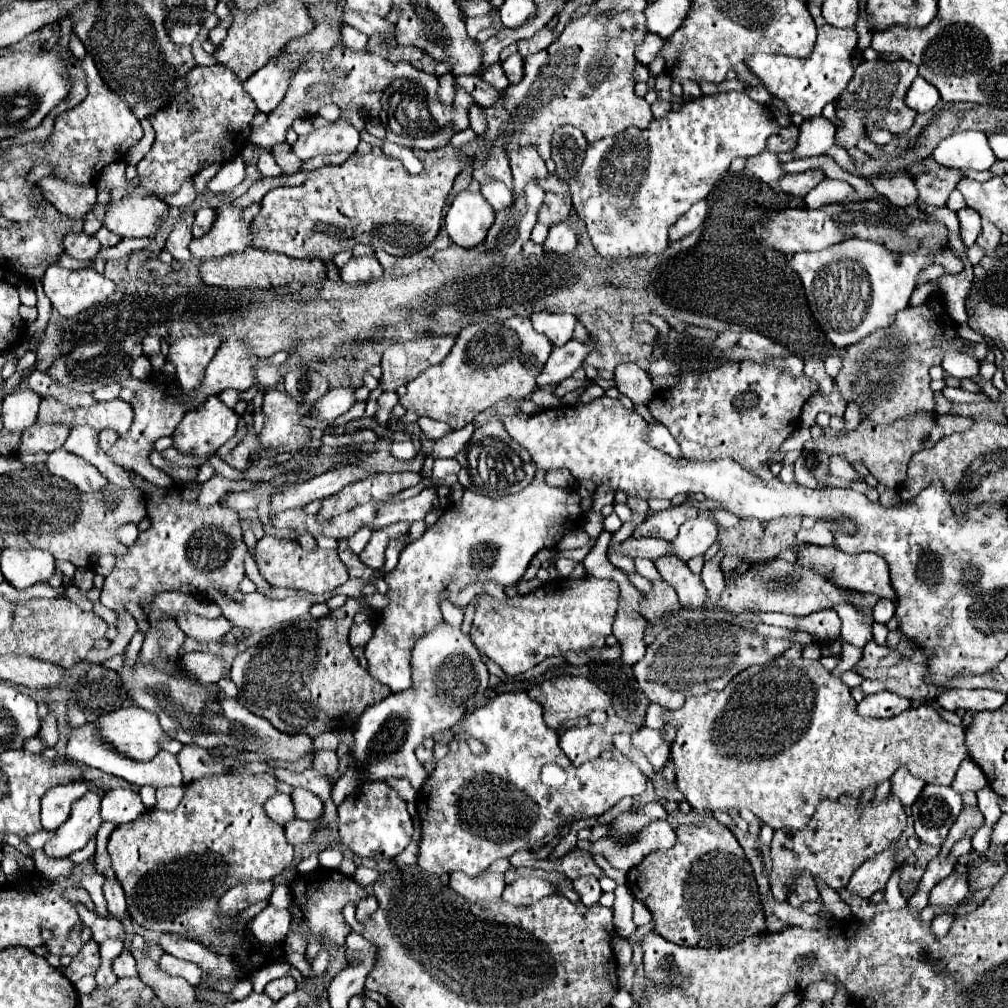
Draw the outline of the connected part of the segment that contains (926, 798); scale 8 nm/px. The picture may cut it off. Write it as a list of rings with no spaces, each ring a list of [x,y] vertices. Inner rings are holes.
[[[926,785],[912,805],[914,829],[920,841],[940,847],[962,811],[962,797],[944,785]]]

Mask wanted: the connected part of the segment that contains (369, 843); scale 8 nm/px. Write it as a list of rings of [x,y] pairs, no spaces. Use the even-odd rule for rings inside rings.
[[[362,783],[358,789],[354,789],[354,795],[348,795],[342,805],[338,807],[338,833],[342,845],[346,845],[352,853],[358,857],[370,857],[370,859],[394,859],[398,853],[406,849],[406,845],[412,839],[412,819],[406,811],[406,801],[400,799],[400,795],[388,787],[386,783]]]

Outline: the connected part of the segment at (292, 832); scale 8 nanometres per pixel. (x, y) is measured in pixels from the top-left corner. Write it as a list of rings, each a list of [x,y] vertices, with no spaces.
[[[296,819],[292,821],[290,825],[286,825],[286,839],[292,843],[292,845],[304,845],[310,841],[312,833],[316,831],[320,823],[316,821],[302,821],[302,819]]]

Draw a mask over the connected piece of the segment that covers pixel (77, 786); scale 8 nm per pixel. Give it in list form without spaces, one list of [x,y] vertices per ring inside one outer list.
[[[86,781],[58,785],[42,797],[42,827],[44,829],[58,829],[70,815],[72,801],[80,799],[88,791]]]

